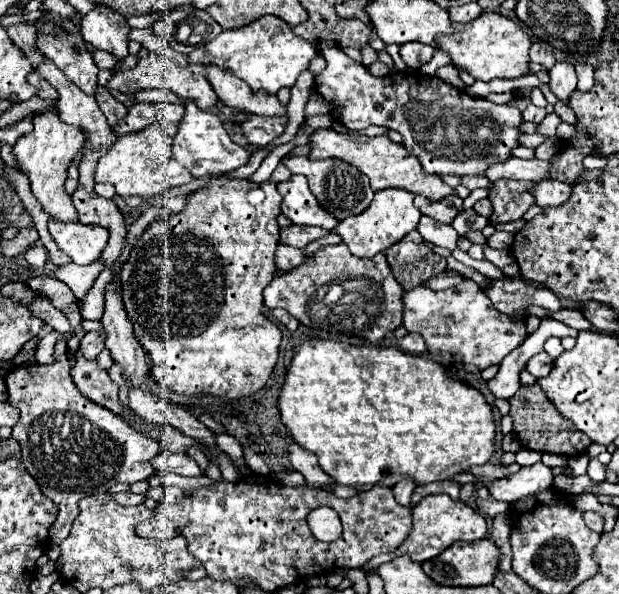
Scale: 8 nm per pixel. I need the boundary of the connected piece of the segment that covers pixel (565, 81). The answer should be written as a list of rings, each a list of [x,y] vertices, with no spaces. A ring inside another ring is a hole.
[[[556,62],[556,66],[550,70],[550,82],[548,82],[548,86],[554,92],[554,96],[558,98],[558,102],[562,102],[562,104],[568,106],[570,96],[576,90],[574,66],[566,64],[566,62]]]

